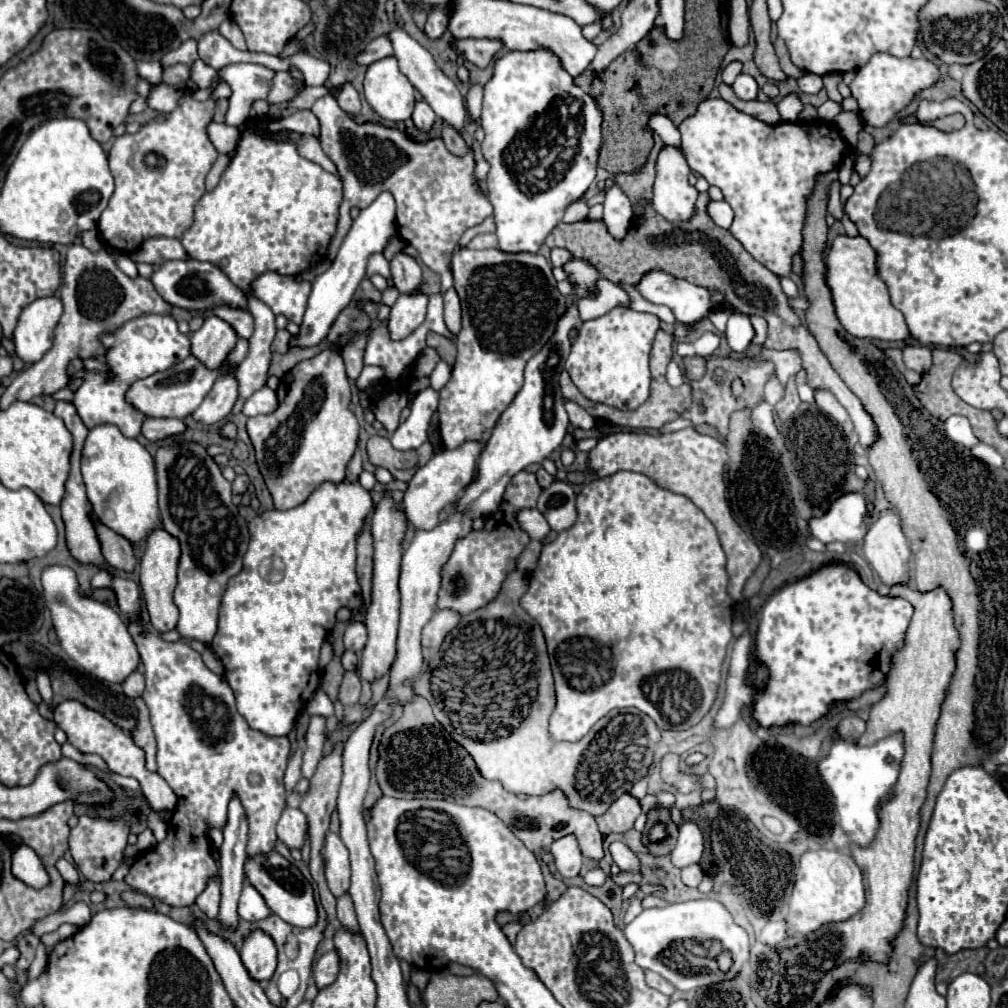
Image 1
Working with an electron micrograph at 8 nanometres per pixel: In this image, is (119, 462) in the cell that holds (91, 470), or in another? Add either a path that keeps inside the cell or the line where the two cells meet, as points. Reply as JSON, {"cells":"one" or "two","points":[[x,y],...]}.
{"cells":"one","points":[[105,462]]}

